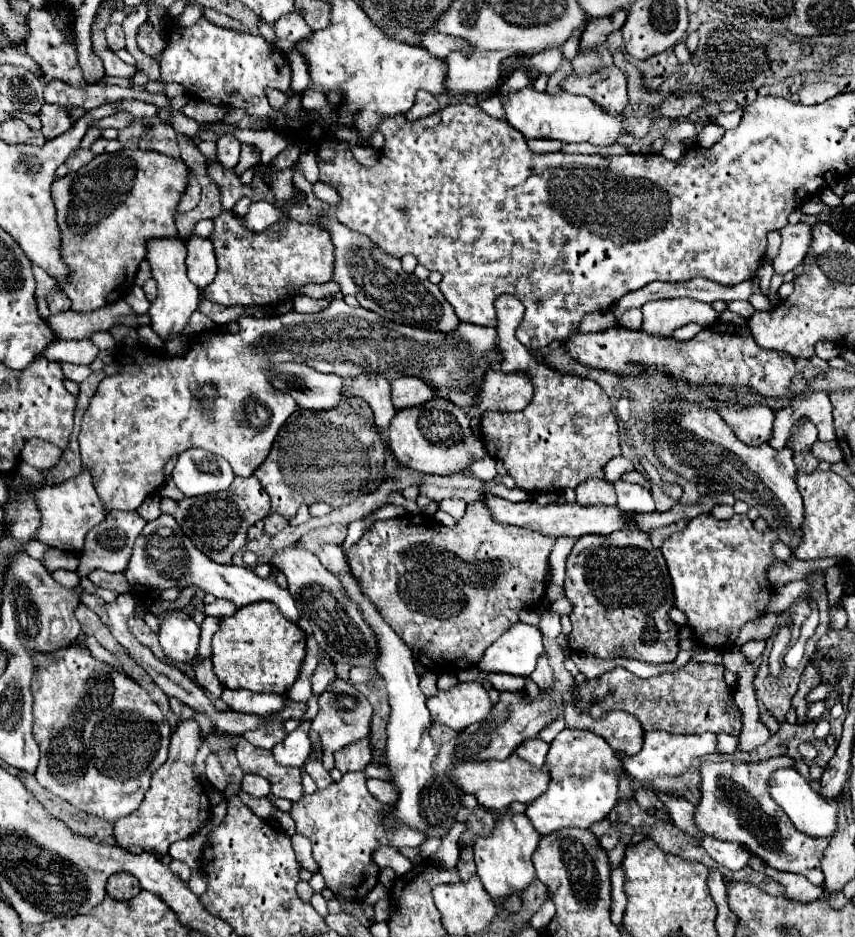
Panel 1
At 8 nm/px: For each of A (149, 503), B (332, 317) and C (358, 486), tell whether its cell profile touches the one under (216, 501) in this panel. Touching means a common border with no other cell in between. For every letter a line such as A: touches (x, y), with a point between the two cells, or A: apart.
A: touches (158, 504)
B: touches (244, 476)
C: touches (265, 491)

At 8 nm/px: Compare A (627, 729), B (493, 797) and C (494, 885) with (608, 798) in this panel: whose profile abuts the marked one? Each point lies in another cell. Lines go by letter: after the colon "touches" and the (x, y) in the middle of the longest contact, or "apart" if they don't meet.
A: touches (594, 732)
B: touches (545, 789)
C: touches (532, 825)

